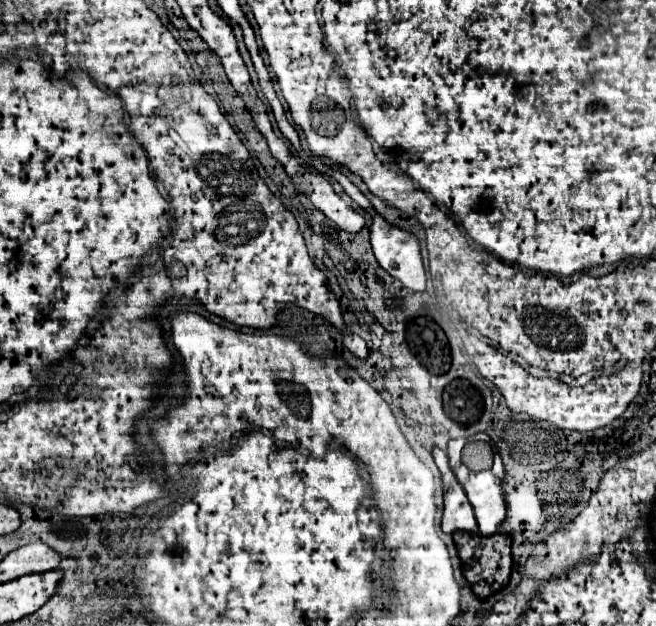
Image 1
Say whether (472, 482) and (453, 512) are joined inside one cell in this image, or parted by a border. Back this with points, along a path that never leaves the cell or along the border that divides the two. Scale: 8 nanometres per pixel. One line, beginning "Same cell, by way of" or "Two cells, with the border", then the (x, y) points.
Two cells, with the border (450, 465), (456, 479), (464, 488), (474, 508), (478, 532)

